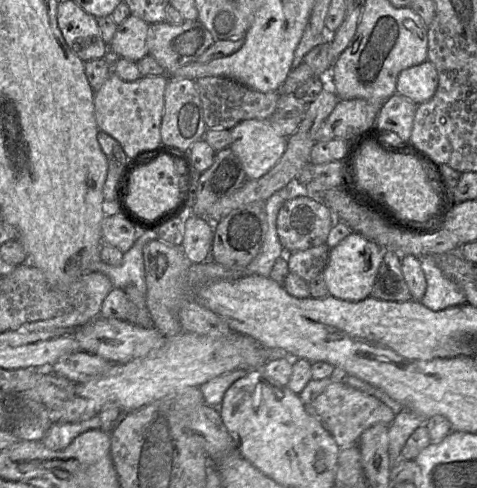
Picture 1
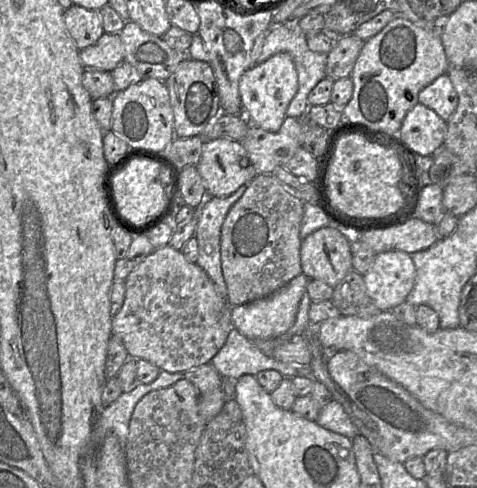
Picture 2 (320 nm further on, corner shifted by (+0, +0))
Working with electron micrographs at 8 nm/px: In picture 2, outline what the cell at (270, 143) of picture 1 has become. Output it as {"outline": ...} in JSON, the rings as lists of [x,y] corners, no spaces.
{"outline":[[[232,139],[205,140],[196,167],[208,197],[227,197],[258,175],[245,148]]]}

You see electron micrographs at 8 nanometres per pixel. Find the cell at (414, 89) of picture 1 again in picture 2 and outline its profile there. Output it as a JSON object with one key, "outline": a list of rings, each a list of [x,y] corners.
{"outline":[[[445,73],[419,92],[418,102],[448,121],[457,108],[458,95],[449,76]]]}

